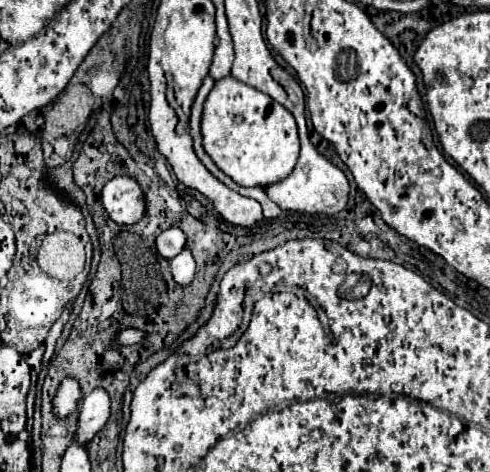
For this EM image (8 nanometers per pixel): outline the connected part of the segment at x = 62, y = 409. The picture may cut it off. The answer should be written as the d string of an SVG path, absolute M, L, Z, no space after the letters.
M63 377L63 381L57 387L57 393L53 397L53 415L57 419L67 419L71 417L77 409L79 409L79 401L81 401L83 393L79 387L79 381L73 377Z

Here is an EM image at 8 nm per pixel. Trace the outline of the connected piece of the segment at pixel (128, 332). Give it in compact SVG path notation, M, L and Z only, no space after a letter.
M127 327L127 329L121 329L113 335L113 341L119 341L119 345L137 345L141 343L143 339L147 337L145 331L137 329L137 327Z

